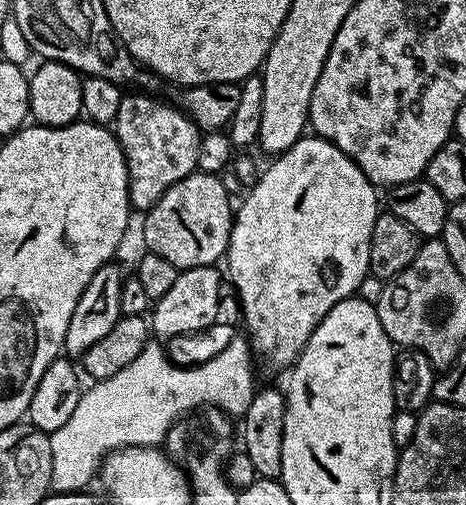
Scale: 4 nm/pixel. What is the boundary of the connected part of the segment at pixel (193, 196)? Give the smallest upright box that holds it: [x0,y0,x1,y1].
[143,172,233,271]

